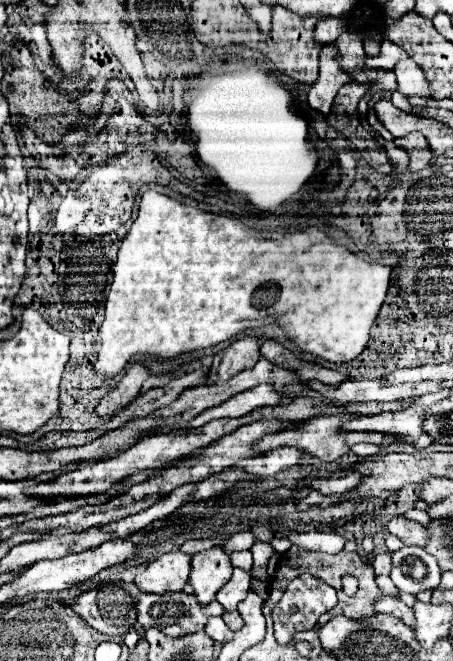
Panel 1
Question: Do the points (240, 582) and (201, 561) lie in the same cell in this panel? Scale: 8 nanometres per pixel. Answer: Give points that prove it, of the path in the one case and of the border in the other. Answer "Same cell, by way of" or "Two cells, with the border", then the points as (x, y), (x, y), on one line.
Two cells, with the border (215, 599), (216, 594), (220, 591), (220, 588), (222, 588), (222, 586), (224, 586), (226, 582), (230, 581), (230, 578), (233, 574), (233, 567)

